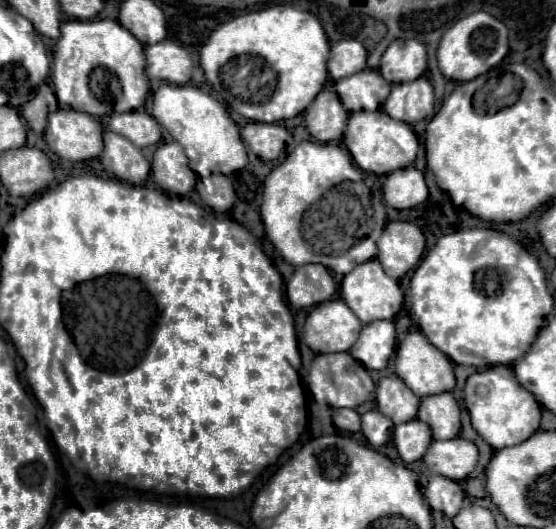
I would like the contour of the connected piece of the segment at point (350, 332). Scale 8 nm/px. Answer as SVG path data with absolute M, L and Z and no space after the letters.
M329 300L315 306L303 328L303 340L315 354L349 350L361 330L359 318L341 300Z

